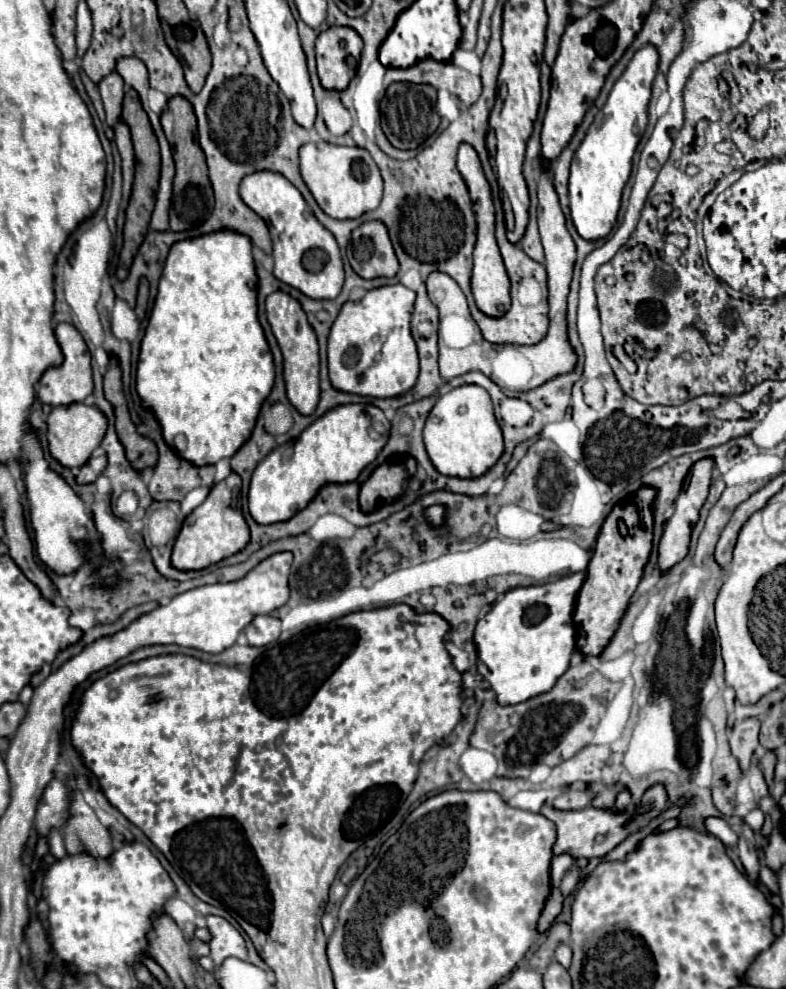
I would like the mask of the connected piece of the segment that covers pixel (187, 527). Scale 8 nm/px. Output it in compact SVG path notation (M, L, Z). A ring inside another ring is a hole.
M230 473L224 481L216 483L202 505L198 505L182 523L172 551L172 567L178 571L202 571L222 559L242 551L250 541L248 525L240 511L240 487L242 481L236 473Z

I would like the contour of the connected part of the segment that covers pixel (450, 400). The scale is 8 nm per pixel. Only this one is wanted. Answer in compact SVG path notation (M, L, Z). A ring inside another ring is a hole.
M462 385L444 393L430 411L424 427L424 443L438 473L460 479L486 475L504 453L502 429L494 417L490 395L478 385Z

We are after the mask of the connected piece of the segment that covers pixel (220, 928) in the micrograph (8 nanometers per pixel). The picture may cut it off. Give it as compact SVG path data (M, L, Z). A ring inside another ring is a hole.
M206 917L208 921L208 929L212 933L212 941L210 941L210 957L214 961L214 965L222 965L222 961L226 957L238 957L238 959L246 959L248 951L246 951L246 943L240 937L240 933L222 917Z

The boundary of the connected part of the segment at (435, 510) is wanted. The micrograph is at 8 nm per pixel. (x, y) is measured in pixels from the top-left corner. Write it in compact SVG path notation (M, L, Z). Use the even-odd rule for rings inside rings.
M434 505L434 507L428 507L424 511L424 515L428 517L428 521L432 525L442 525L444 523L444 507L442 505Z

